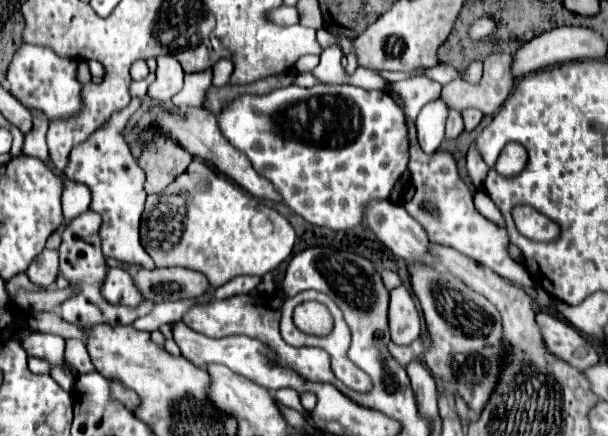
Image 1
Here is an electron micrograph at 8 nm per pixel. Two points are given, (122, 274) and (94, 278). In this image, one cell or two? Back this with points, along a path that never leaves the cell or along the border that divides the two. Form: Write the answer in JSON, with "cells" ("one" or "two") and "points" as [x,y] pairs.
{"cells":"two","points":[[109,268],[107,279],[103,286],[103,296],[110,303],[136,306],[140,304],[143,298]]}

